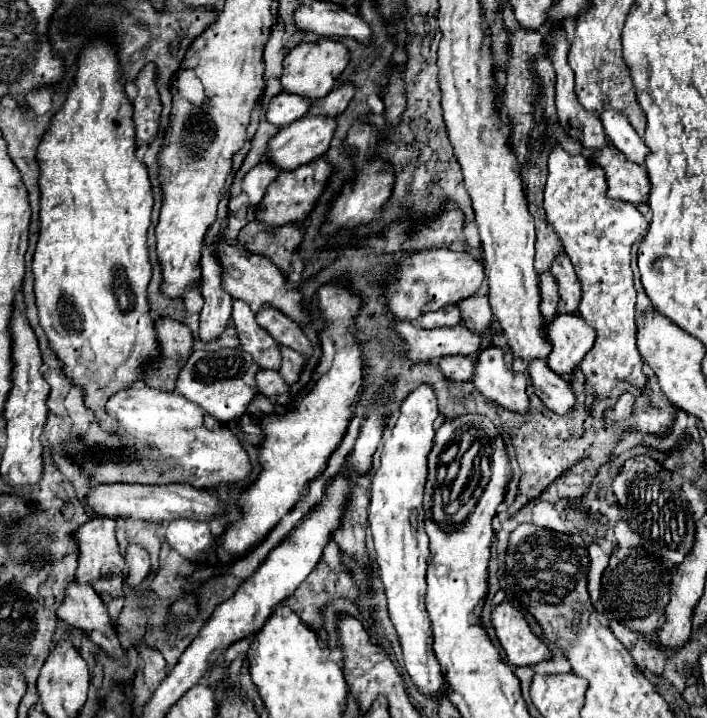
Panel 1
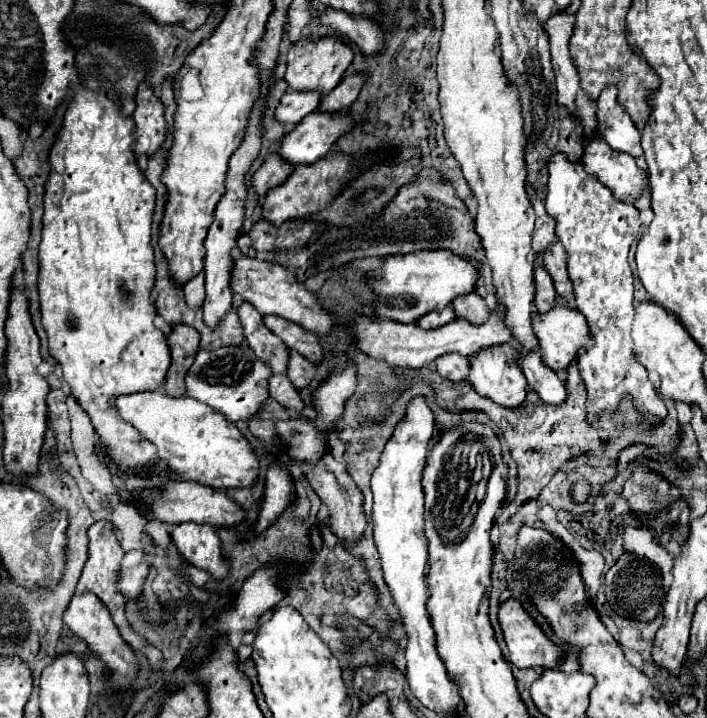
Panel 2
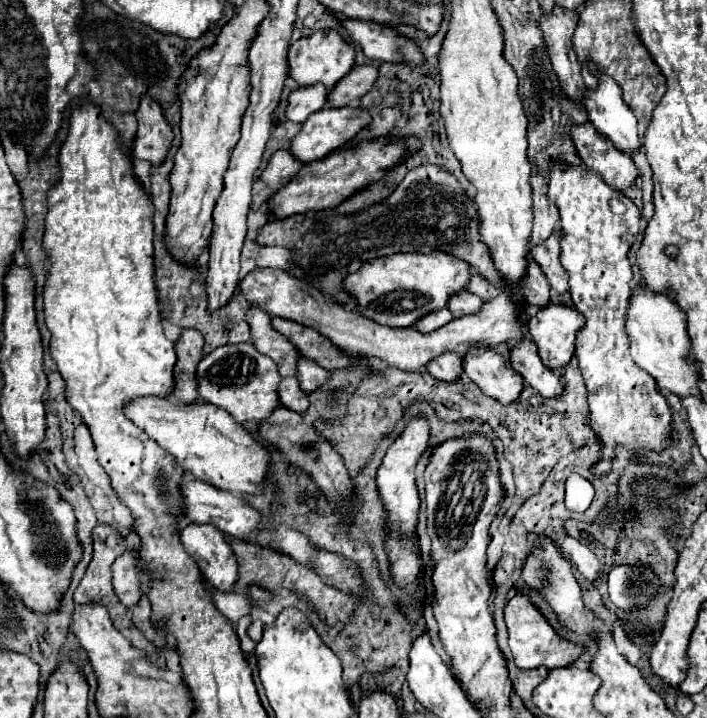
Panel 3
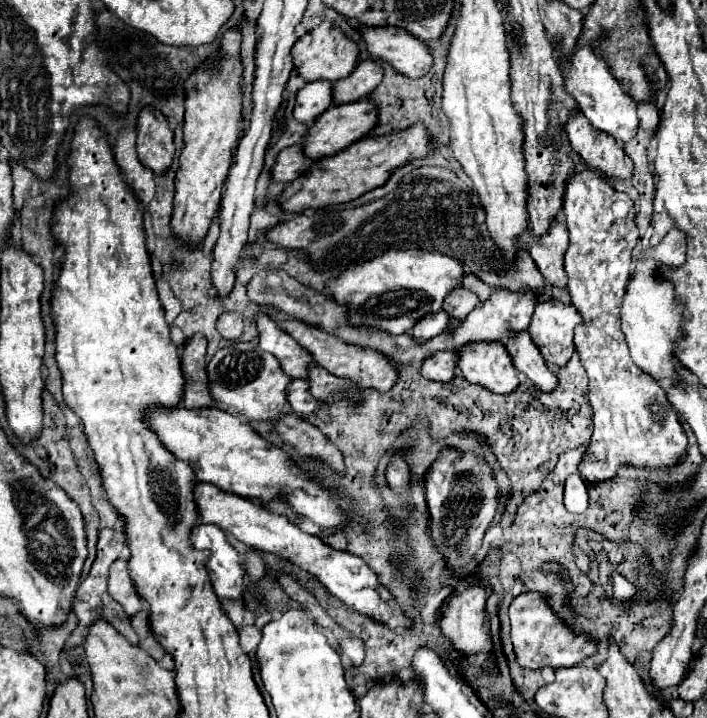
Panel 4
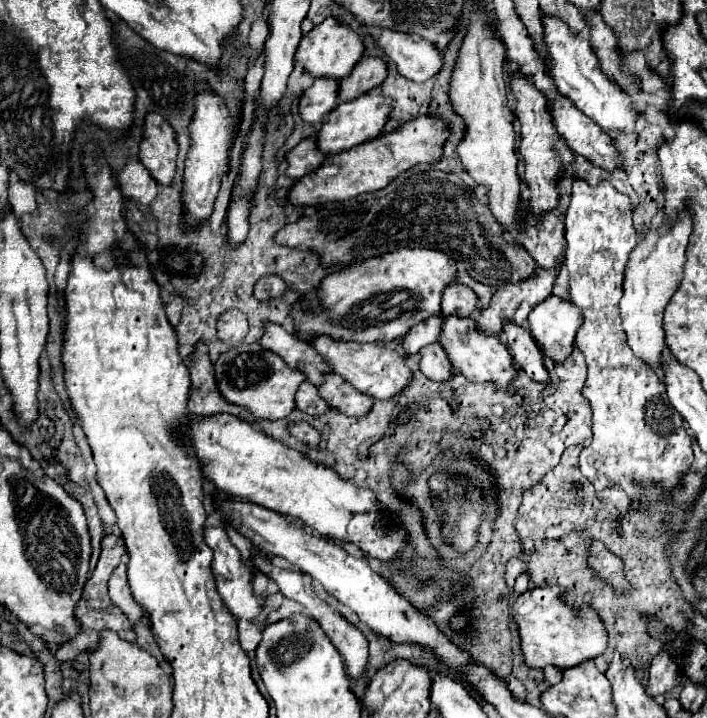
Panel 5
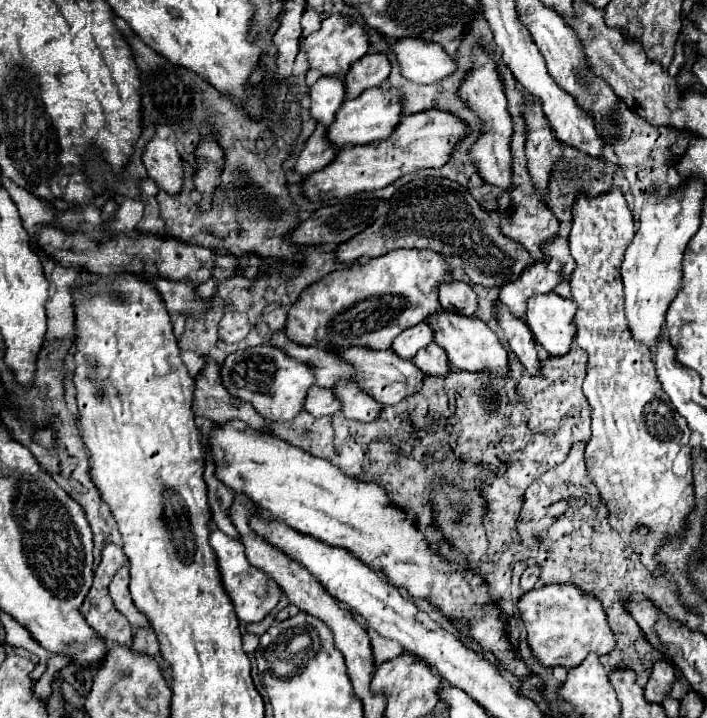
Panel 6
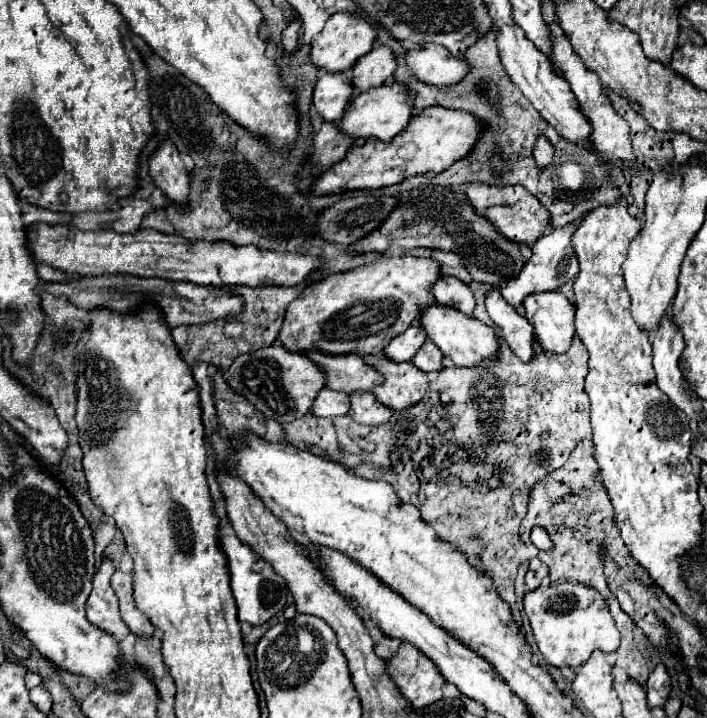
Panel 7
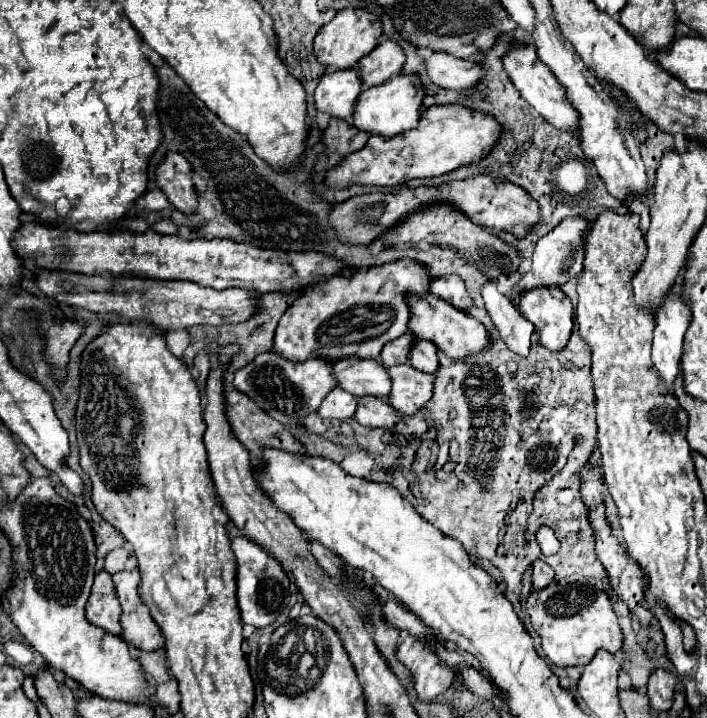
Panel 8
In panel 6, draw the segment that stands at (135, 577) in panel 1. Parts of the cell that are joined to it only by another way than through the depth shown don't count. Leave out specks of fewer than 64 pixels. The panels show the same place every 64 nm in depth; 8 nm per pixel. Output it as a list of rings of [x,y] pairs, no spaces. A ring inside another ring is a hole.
[[[120,568],[114,578],[112,578],[112,584],[110,584],[110,596],[116,604],[116,608],[128,618],[128,622],[132,626],[138,626],[138,628],[148,628],[148,620],[146,616],[134,606],[132,598],[130,598],[130,590],[128,590],[128,582],[130,582],[130,574],[128,574],[128,568]]]

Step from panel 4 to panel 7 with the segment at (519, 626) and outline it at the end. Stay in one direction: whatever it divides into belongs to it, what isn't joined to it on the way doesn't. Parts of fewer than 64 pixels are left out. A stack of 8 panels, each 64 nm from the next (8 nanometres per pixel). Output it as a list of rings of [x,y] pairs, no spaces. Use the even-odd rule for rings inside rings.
[[[564,582],[562,586],[540,586],[524,596],[524,610],[530,618],[536,644],[550,666],[582,666],[594,650],[616,652],[620,632],[602,594],[586,584]]]

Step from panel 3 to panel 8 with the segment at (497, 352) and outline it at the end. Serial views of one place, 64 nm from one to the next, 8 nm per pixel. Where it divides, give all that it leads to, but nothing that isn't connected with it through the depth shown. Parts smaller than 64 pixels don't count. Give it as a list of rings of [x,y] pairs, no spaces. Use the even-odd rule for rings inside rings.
[[[430,292],[426,296],[416,296],[416,294],[410,296],[408,306],[410,306],[408,330],[420,340],[434,342],[452,360],[464,360],[464,356],[482,352],[482,348],[490,346],[490,334],[486,332],[482,322],[478,322],[472,316],[468,316],[466,312],[446,304],[444,300],[440,300],[438,296],[434,296]]]

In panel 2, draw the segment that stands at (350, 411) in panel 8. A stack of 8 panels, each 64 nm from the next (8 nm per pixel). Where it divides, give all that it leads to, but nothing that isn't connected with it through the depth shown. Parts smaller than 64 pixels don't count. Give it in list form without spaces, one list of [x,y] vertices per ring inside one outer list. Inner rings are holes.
[[[274,374],[274,376],[270,378],[270,396],[272,396],[274,400],[278,400],[278,402],[280,402],[284,408],[288,408],[290,412],[300,414],[300,412],[304,410],[304,402],[302,402],[302,398],[300,398],[300,392],[292,386],[290,378],[286,378],[286,376]]]

